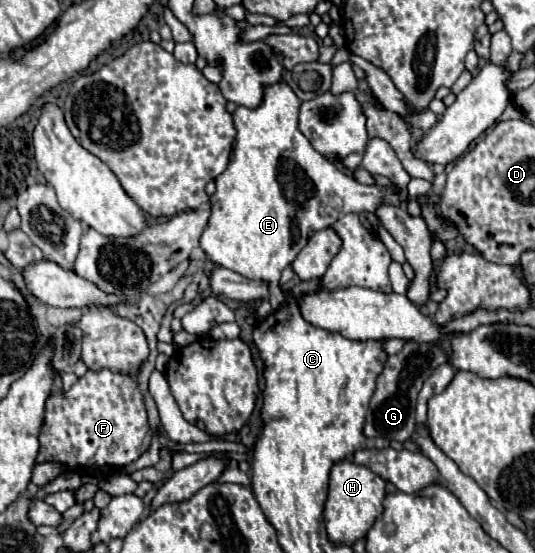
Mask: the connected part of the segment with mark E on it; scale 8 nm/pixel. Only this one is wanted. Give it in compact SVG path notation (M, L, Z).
M284 82L266 90L262 106L252 110L246 106L236 108L234 126L238 134L234 150L228 168L216 178L216 194L210 198L212 216L208 228L200 238L200 248L214 264L234 270L246 278L266 280L272 288L270 302L274 306L282 302L282 296L278 292L282 270L290 266L292 260L296 260L304 244L308 244L312 232L328 228L340 216L346 216L350 212L374 212L380 202L398 204L398 194L392 192L392 188L362 186L354 178L342 174L328 158L318 154L308 142L308 138L298 130L298 108L298 96Z

